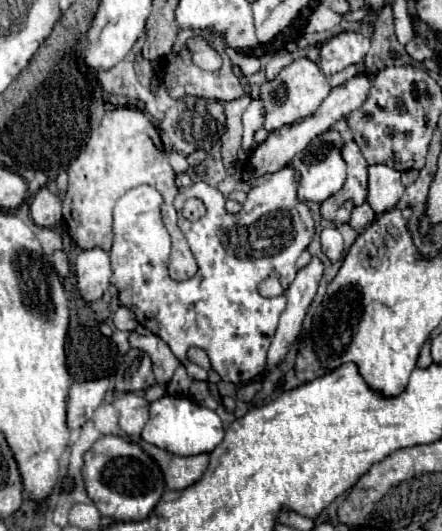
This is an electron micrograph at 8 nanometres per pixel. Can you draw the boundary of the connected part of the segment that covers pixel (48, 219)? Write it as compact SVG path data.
M41 188L31 202L31 218L39 226L55 226L61 222L61 202L47 188Z

